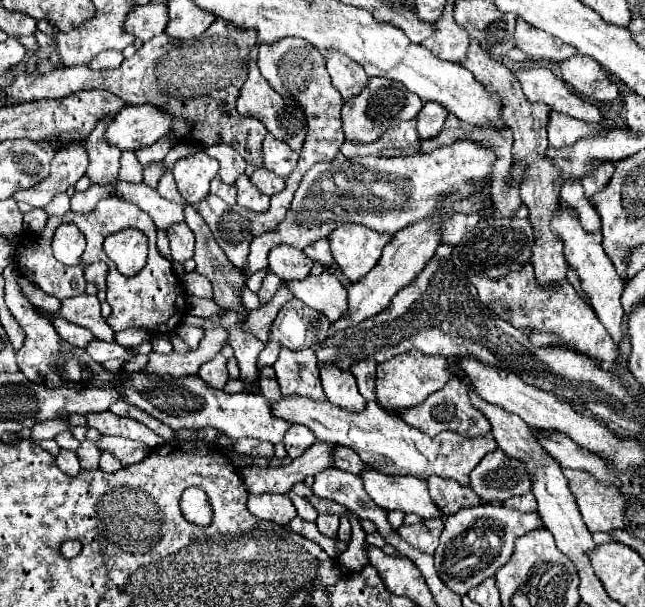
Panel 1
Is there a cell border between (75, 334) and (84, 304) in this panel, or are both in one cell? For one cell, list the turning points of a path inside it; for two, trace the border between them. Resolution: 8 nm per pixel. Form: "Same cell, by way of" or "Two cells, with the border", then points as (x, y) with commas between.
Two cells, with the border (60, 316), (75, 325), (89, 329), (96, 338)

